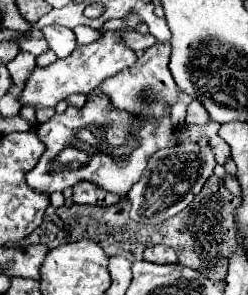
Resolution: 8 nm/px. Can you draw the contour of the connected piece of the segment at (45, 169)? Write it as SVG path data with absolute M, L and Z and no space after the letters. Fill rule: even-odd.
M105 96L87 102L81 110L69 106L63 114L55 114L49 122L37 126L35 130L39 140L45 144L45 152L35 168L25 176L29 188L51 196L57 190L61 192L71 188L79 180L89 180L109 192L121 194L121 198L127 198L131 184L135 184L145 170L145 160L153 152L173 146L173 126L169 122L169 112L163 116L159 126L149 126L147 122L143 126L141 124L141 120L125 112L117 112L105 100ZM75 146L83 146L83 150L73 154L71 160L59 156L65 148L71 150Z

